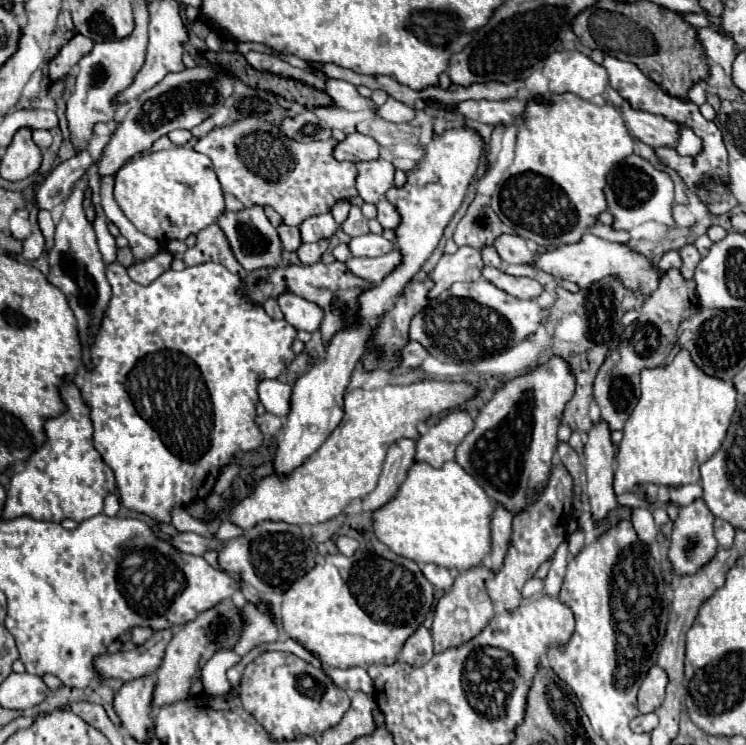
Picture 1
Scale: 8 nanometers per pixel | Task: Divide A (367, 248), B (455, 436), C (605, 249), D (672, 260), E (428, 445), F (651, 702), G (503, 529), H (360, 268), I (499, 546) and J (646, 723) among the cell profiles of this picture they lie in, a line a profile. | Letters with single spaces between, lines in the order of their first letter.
A
B E
C
D
F
G I
H
J

